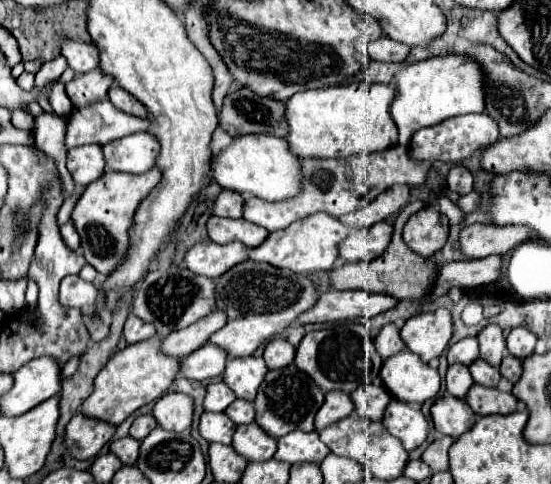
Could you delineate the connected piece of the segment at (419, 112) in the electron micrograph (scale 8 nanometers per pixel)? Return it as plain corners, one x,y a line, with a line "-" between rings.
463,54
435,56
435,58
407,64
405,68
395,72
393,80
397,84
397,94
391,102
389,114
397,124
399,144
403,146
409,144
413,132
419,128
433,126
437,122
443,122
445,118
483,112
481,68

